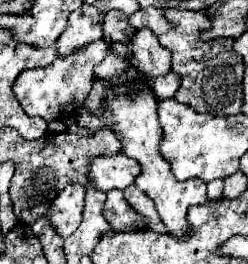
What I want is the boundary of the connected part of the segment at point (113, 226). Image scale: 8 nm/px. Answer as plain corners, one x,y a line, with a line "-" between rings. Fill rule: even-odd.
110,189
106,193
104,215
108,219
110,231
128,231
128,233
132,233
132,231
146,229
144,217
140,217
140,213
132,211
132,207
124,199
122,191
118,191
118,189

